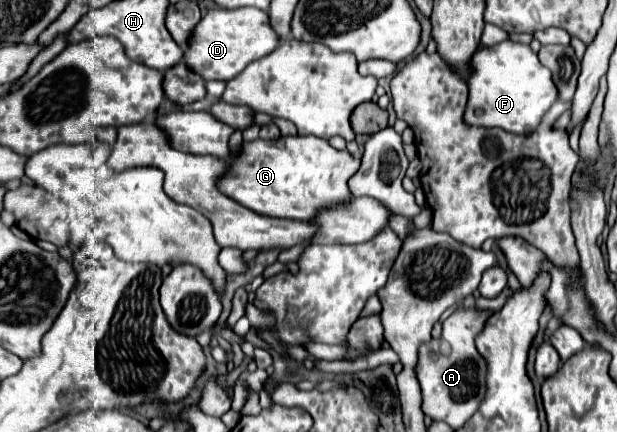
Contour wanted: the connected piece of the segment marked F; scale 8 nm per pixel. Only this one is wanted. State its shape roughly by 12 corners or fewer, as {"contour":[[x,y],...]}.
{"contour":[[522,43],[478,49],[464,119],[530,135],[558,101]]}

